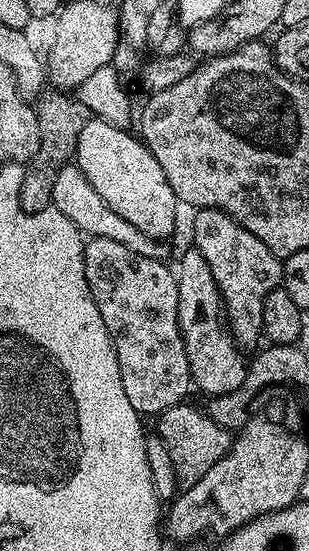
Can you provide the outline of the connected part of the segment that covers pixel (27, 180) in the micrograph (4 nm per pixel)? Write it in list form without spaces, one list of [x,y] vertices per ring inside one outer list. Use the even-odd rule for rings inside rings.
[[[59,89],[44,90],[35,108],[35,116],[41,125],[41,145],[23,172],[19,200],[25,211],[41,211],[51,206],[53,181],[57,181],[59,170],[74,160],[77,137],[81,137],[81,129],[85,129],[89,118],[88,109],[79,98]]]

